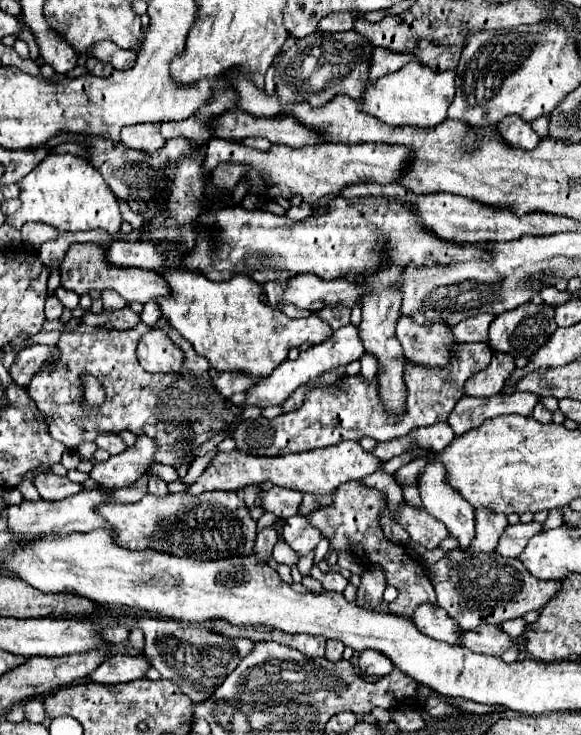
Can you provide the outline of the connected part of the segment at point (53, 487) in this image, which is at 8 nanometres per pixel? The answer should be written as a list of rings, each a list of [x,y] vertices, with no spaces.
[[[53,472],[37,474],[33,478],[33,484],[43,500],[63,500],[83,490],[83,484],[71,482],[67,476],[57,476]]]

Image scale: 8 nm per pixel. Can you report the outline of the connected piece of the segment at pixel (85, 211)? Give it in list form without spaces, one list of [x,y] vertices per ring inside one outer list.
[[[49,154],[33,172],[19,180],[21,208],[7,216],[7,224],[21,228],[27,222],[43,222],[57,230],[93,230],[101,228],[109,234],[117,234],[121,226],[119,202],[101,174],[83,158],[73,154]]]

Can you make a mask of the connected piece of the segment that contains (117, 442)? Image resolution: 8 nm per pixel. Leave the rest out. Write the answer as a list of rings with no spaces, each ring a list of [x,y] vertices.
[[[99,434],[95,444],[103,450],[107,450],[109,454],[121,454],[125,450],[125,442],[121,440],[119,434]]]

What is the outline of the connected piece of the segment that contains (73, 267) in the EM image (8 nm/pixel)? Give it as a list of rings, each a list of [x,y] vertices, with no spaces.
[[[71,244],[69,250],[65,252],[61,264],[59,264],[59,274],[61,274],[61,286],[75,290],[79,296],[91,292],[91,290],[115,290],[121,298],[127,302],[149,302],[159,296],[167,296],[169,288],[161,276],[155,276],[155,272],[143,268],[111,268],[107,260],[103,260],[105,244]]]

